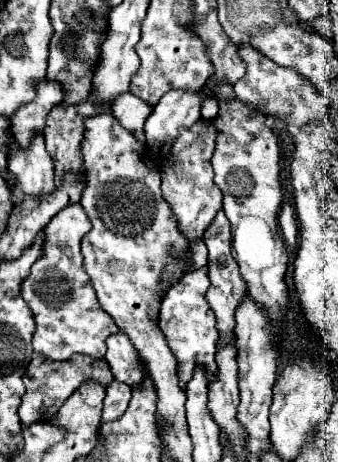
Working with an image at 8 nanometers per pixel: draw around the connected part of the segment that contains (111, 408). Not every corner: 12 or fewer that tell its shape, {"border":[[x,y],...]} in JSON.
{"border":[[118,379],[106,387],[102,423],[124,415],[132,389]]}

